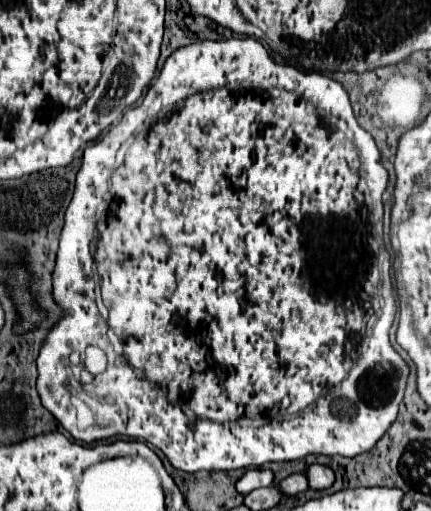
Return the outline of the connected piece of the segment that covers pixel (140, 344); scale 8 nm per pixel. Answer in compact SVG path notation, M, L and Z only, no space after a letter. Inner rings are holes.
M233 38L233 40L223 40L223 42L195 42L195 44L189 44L189 46L183 46L183 48L179 48L179 50L175 50L175 52L173 52L173 54L171 54L171 56L169 56L169 58L167 58L167 60L165 60L165 64L163 64L163 68L161 68L161 72L159 72L159 76L157 76L157 78L155 78L155 82L151 82L151 86L149 86L149 90L147 90L147 94L145 94L145 98L143 98L143 102L141 102L141 104L139 104L139 106L135 106L135 108L131 108L131 110L127 110L127 112L125 112L125 116L123 116L123 118L121 118L121 122L119 122L119 124L113 124L113 126L111 126L111 128L109 128L109 132L107 132L107 134L105 134L105 136L103 136L103 138L101 138L101 140L97 140L97 142L95 142L95 144L91 144L91 146L87 146L87 148L85 148L85 152L83 152L83 164L81 164L81 168L79 168L79 172L77 172L77 182L75 182L75 192L73 192L73 200L71 200L71 204L69 204L69 208L67 208L67 214L65 214L65 226L63 226L63 232L61 232L61 240L59 240L59 252L57 252L57 264L55 264L55 272L53 272L53 294L55 294L55 300L57 300L57 302L59 302L59 304L61 304L61 306L63 306L63 310L65 310L65 316L63 316L63 318L61 318L61 320L59 320L59 322L57 322L57 324L55 324L55 326L53 326L53 330L51 330L51 332L49 332L49 334L47 334L47 338L45 338L45 342L43 342L43 346L41 346L41 352L39 352L39 358L37 358L37 368L39 368L39 378L37 378L37 390L39 390L39 396L41 396L41 402L43 402L43 406L45 406L45 408L47 408L47 410L49 410L49 412L51 412L51 414L53 414L53 416L55 416L55 418L57 418L57 420L59 420L59 422L61 422L61 426L63 426L63 428L65 428L65 430L67 430L67 432L69 432L69 434L71 434L71 436L73 436L73 438L75 438L75 440L81 440L81 442L87 442L87 444L89 444L89 442L95 442L95 440L107 440L107 438L115 438L115 436L127 436L127 438L131 438L131 440L141 440L141 442L147 442L147 444L151 444L151 446L157 446L157 448L159 448L159 450L161 450L161 452L163 452L163 454L165 454L165 456L167 456L167 460L169 460L169 462L171 462L171 466L175 466L175 468L179 468L179 470L183 470L183 472L197 472L197 470L237 470L237 468L259 468L259 466L263 466L263 464L267 464L267 462L287 462L287 460L299 460L299 458L303 458L303 456L307 456L307 454L327 454L327 456L335 456L335 454L341 454L341 456L357 456L357 454L361 454L361 452L367 452L367 450L371 450L371 448L373 448L373 446L375 446L375 442L377 442L377 440L379 440L379 438L381 438L381 436L383 436L383 434L385 434L385 430L387 430L387 428L389 428L389 426L391 426L391 422L393 422L393 420L395 420L395 418L397 418L397 408L399 408L399 402L401 402L401 400L403 400L403 392L405 392L405 382L407 382L407 374L409 374L409 368L407 368L407 364L405 364L405 362L403 362L403 358L401 358L401 356L399 356L399 354L397 354L397 352L395 352L395 350L393 350L393 348L391 348L391 344L389 344L389 328L391 328L391 322L393 322L393 314L395 314L395 296L393 296L393 288L391 288L391 276L389 276L389 258L387 258L387 252L385 252L385 246L383 246L383 202L381 202L381 194L383 194L383 190L385 190L385 186L387 186L387 170L385 170L385 168L383 168L383 166L381 166L381 160L379 160L379 150L377 150L377 144L375 144L375 140L373 140L373 138L371 138L371 134L369 134L369 132L365 132L365 130L363 130L363 128L361 128L361 126L359 126L359 124L357 124L357 120L355 120L355 116L353 116L353 110L351 110L351 102L349 102L349 96L347 96L347 92L345 92L345 90L343 90L343 85L342 85L342 84L341 84L341 83L340 83L340 82L339 82L339 81L337 81L337 80L335 80L335 79L333 79L333 78L332 78L332 77L330 77L330 76L328 76L328 75L326 75L326 74L324 74L324 73L321 73L321 72L315 72L315 71L312 71L312 72L310 72L310 73L309 73L309 72L305 72L305 71L301 71L301 69L297 69L297 67L295 67L295 66L293 66L293 65L291 65L291 64L289 64L289 63L283 63L283 64L277 64L277 62L273 62L273 58L271 58L271 56L269 56L269 54L267 54L267 52L265 52L265 48L263 48L263 46L261 46L261 42L257 42L257 40L255 40L255 38ZM127 142L129 142L129 148L127 148L127 154L125 154L125 160L123 160L123 166L119 166L119 168L115 168L115 166L113 166L113 162L115 162L115 156L117 156L117 152L119 152L119 148L121 148L121 146L125 146L125 144L127 144ZM104 314L108 314L108 318L107 318L107 320L105 320L105 318L101 318L101 315L102 315L102 317L103 317L103 316L104 316ZM105 322L107 322L107 324L109 324L109 326L111 326L111 328L113 328L113 332L115 332L115 334L117 334L117 336L119 336L119 340L121 340L121 342L123 342L123 358L125 358L125 360L127 360L127 364L129 364L129 370L127 370L127 372L123 372L123 374L119 374L119 376L113 376L113 380L115 380L115 382L113 382L113 390L109 390L109 388L105 388L105 386L107 386L107 384L103 384L103 390L101 390L101 392L103 392L103 394L101 394L101 400L99 400L99 402L97 402L97 408L93 408L93 424L91 424L91 426L81 426L81 422L79 422L79 418L77 418L77 408L75 408L75 406L73 406L73 404L71 404L71 392L69 392L69 388L67 388L67 384L65 384L65 380L67 380L67 378L69 378L69 366L71 366L71 364L69 364L69 360L67 360L67 358L69 358L69 354L71 354L71 352L73 352L73 350L85 350L85 348L87 348L87 346L89 346L89 344L95 344L95 346L101 346L101 348L103 348L103 350L105 350L105 352L107 352L107 354L109 354L109 356L115 356L115 352L113 352L113 346L111 346L111 342L109 342L109 340L107 340L107 328L109 328L109 326L105 326Z

